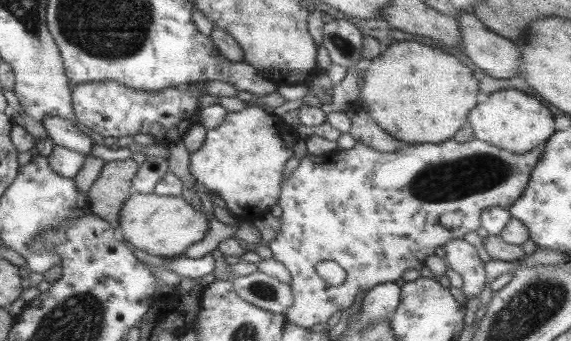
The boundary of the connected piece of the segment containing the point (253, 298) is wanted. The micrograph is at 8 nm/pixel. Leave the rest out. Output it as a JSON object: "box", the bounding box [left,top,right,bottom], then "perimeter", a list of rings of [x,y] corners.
{"box":[232,271,293,316],"perimeter":[[[256,271],[236,277],[232,281],[238,297],[257,308],[285,316],[293,304],[291,284],[286,284],[265,272]]]}

